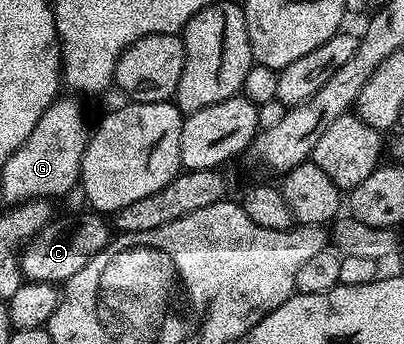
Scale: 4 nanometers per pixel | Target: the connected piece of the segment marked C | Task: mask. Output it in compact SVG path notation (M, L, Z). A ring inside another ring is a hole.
M94 210L86 211L79 212L76 216L63 216L60 220L59 217L52 219L51 223L27 244L21 257L23 274L27 280L62 285L69 278L73 278L73 274L77 274L77 270L81 270L81 266L85 266L89 258L101 254L101 250L105 250L105 246L111 243L112 225L108 221L107 225L103 221L106 219L100 213Z

